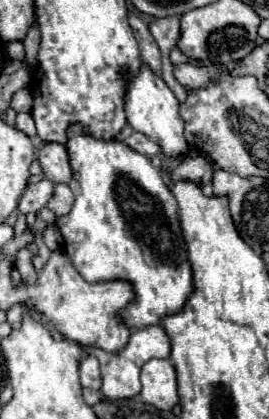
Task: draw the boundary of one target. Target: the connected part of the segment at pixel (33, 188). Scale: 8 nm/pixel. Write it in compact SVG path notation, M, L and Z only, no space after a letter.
M43 178L37 184L29 184L27 190L25 190L25 194L21 196L19 210L23 214L27 214L27 212L39 212L43 206L47 206L47 202L49 202L49 198L53 194L53 186L55 184L51 180L47 180L47 178Z

